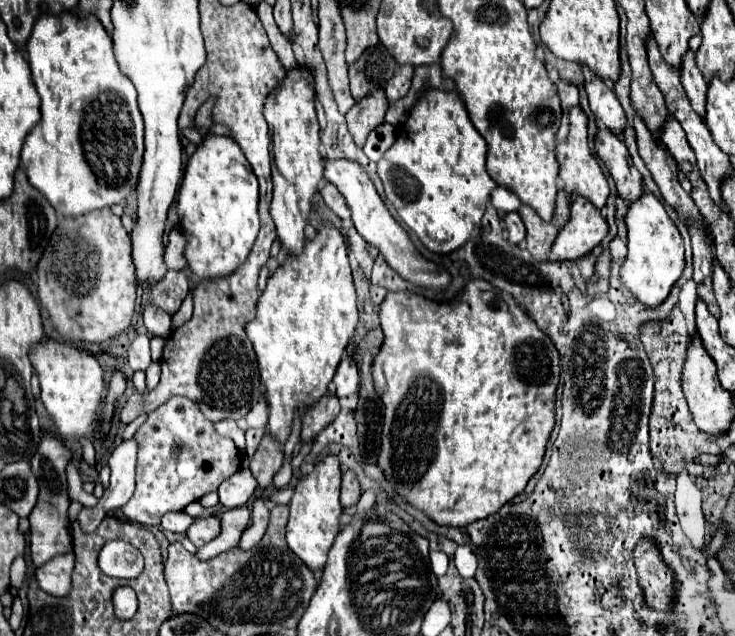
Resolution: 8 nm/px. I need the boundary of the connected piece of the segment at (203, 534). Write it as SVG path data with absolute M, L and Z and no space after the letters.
M199 517L189 525L185 535L195 547L203 547L207 541L217 537L219 533L221 533L221 523L217 517L207 517L207 519Z

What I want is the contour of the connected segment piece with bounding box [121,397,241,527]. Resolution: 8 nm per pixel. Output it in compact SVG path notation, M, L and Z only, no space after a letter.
M171 397L155 411L147 415L147 421L137 429L135 441L139 445L137 451L137 487L133 497L123 505L123 515L131 523L139 523L143 527L157 527L161 517L169 511L183 511L189 503L199 501L203 495L217 491L217 487L229 479L233 473L241 469L241 453L235 443L227 437L217 435L211 421L203 417L199 407L191 403L187 397Z

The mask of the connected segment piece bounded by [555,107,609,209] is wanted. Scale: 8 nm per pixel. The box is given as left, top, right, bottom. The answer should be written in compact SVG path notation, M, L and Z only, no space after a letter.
M575 107L569 113L571 119L571 129L569 129L569 137L565 143L557 143L557 161L559 161L559 177L561 177L561 185L567 191L567 195L575 201L579 197L589 199L597 209L603 209L609 197L609 185L607 179L603 175L601 165L597 163L597 159L593 157L589 143L587 143L587 117L585 113Z

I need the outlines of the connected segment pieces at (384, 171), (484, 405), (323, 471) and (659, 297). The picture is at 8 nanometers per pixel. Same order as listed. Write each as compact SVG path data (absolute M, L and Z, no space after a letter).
M429 91L413 107L409 119L399 127L393 147L377 163L387 199L397 209L401 221L419 237L419 241L429 251L447 255L479 235L481 217L489 203L491 191L497 187L497 183L489 177L485 169L485 153L487 143L471 125L467 109L463 101L459 101L459 95Z
M469 283L459 299L453 299L451 303L435 303L421 295L399 291L399 293L387 293L379 311L381 329L385 335L383 345L373 361L375 391L385 403L379 467L383 469L385 479L389 481L393 491L397 491L411 507L423 511L431 521L445 527L467 527L479 519L497 513L505 503L523 493L527 481L537 473L541 465L545 445L555 425L553 409L555 409L555 389L559 383L559 353L551 343L551 339L529 319L529 315L519 307L510 294L497 292L499 291L492 287L483 289L479 287L479 283Z
M329 455L325 461L315 465L315 471L311 475L299 481L289 503L291 515L287 523L287 545L311 571L319 571L325 567L327 553L337 533L341 531L339 517L343 513L343 507L339 505L339 485L341 485L339 461L337 457Z
M645 191L635 203L629 205L625 223L629 231L629 253L619 269L621 281L637 301L647 307L659 307L685 267L681 233L651 191Z

